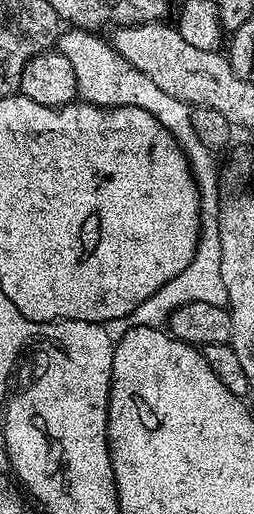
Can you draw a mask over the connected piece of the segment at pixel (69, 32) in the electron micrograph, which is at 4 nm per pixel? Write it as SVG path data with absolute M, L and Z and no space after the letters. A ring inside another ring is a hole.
M69 27L58 37L55 46L56 52L67 55L68 61L71 62L71 68L75 71L80 100L102 107L119 105L143 107L143 111L155 115L159 123L163 123L171 131L173 138L181 144L182 149L189 156L189 163L193 167L193 177L197 180L197 190L201 196L201 237L197 241L197 250L191 263L187 263L187 267L183 267L183 271L175 275L175 279L163 283L163 287L159 287L159 291L155 291L151 299L139 303L139 307L135 307L131 315L123 319L111 319L104 322L107 335L113 342L117 342L123 339L123 335L127 335L127 331L135 327L155 329L164 326L172 313L182 309L185 305L191 303L226 304L227 287L223 287L223 271L219 271L221 252L219 251L219 227L217 226L217 210L221 208L223 192L221 193L220 187L217 186L219 165L213 162L214 154L207 147L203 147L203 143L199 143L191 127L190 106L184 101L167 95L167 91L162 91L149 76L143 75L139 67L131 67L131 63L127 63L123 55L115 52L108 40L100 41L97 37L100 36L88 29Z

